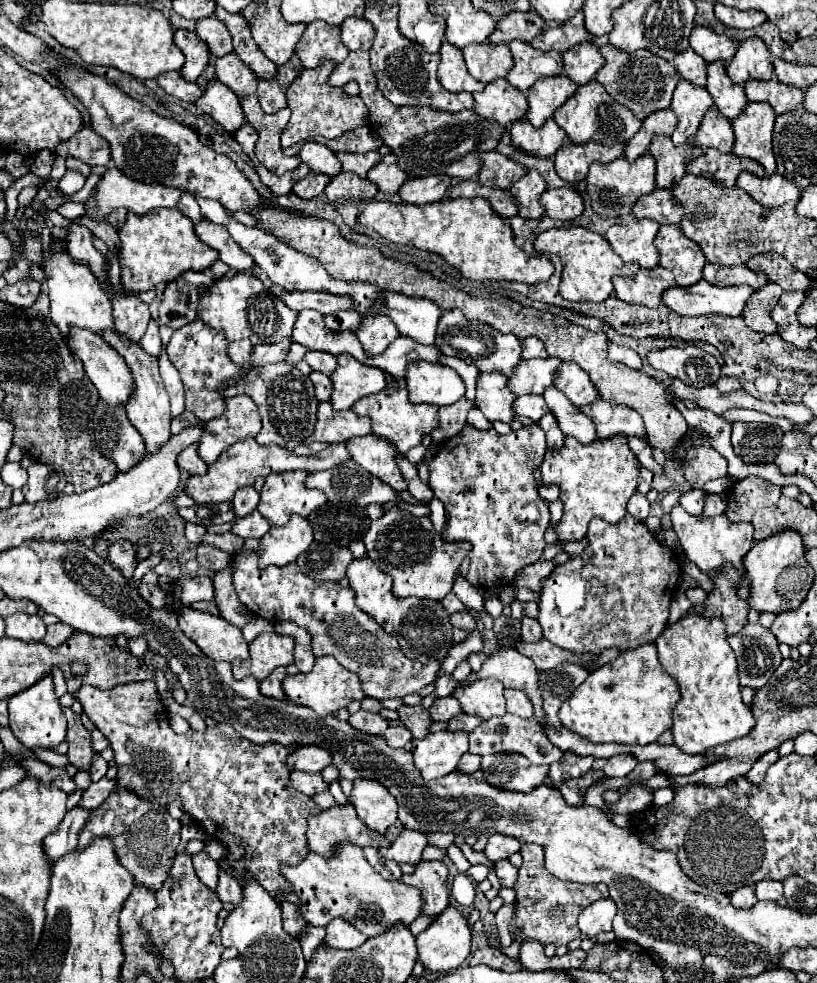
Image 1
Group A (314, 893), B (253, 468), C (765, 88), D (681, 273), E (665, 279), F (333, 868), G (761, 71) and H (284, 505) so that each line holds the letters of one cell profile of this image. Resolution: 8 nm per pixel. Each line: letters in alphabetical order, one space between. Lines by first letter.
A F
B
C
D
E
G
H

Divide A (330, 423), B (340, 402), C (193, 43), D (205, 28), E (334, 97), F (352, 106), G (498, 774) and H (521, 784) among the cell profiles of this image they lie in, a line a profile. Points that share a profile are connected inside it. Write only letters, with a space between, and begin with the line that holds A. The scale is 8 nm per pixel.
A
B
C
D
E F
G H

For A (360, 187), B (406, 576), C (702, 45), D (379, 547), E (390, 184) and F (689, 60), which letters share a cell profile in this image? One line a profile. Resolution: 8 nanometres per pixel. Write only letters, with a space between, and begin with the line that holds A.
A
B D
C
E
F

